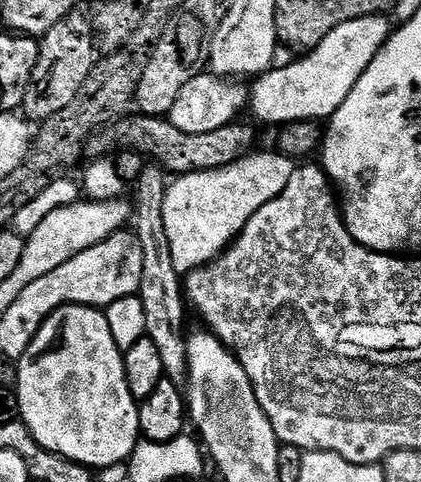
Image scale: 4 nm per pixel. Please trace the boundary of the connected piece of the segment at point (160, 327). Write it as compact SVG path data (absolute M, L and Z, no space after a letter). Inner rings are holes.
M151 164L139 182L139 191L133 197L133 233L141 244L141 284L137 297L145 308L145 328L149 340L157 344L161 356L163 373L172 382L179 384L187 377L187 314L185 282L173 268L173 252L169 252L169 235L165 232L163 215L163 195L165 193L164 171ZM187 313L187 314L186 314Z

